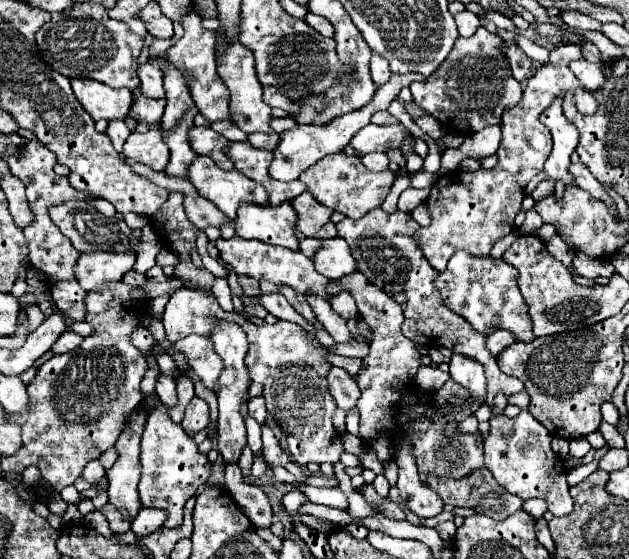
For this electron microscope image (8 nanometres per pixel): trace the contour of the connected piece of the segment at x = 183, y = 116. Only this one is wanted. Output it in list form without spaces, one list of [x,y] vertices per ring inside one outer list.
[[[151,55],[149,61],[153,61],[153,65],[157,65],[163,71],[163,81],[165,81],[165,91],[167,91],[167,107],[161,119],[161,129],[165,133],[165,143],[169,145],[171,151],[171,161],[165,169],[165,175],[169,177],[181,177],[181,179],[189,179],[189,165],[193,163],[193,159],[197,157],[197,153],[191,149],[189,145],[189,129],[193,127],[193,119],[197,115],[197,105],[193,105],[193,97],[189,97],[189,87],[185,85],[185,77],[183,73],[167,59],[159,57],[159,55]]]

